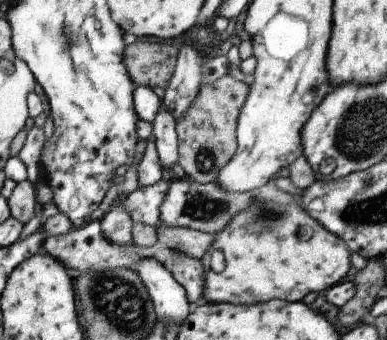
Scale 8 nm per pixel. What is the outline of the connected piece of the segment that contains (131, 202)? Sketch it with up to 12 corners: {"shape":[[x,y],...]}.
{"shape":[[168,181],[127,194],[133,224],[156,227]]}

